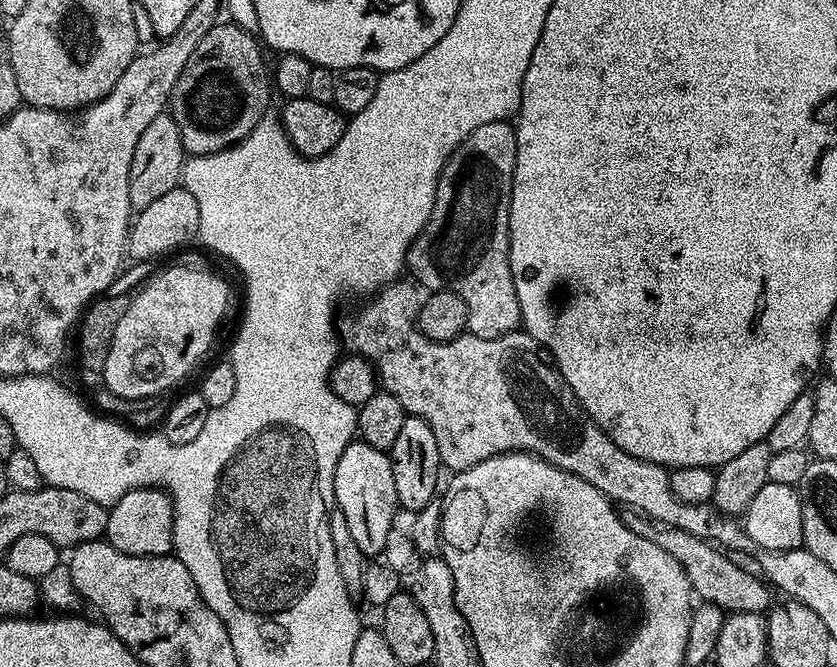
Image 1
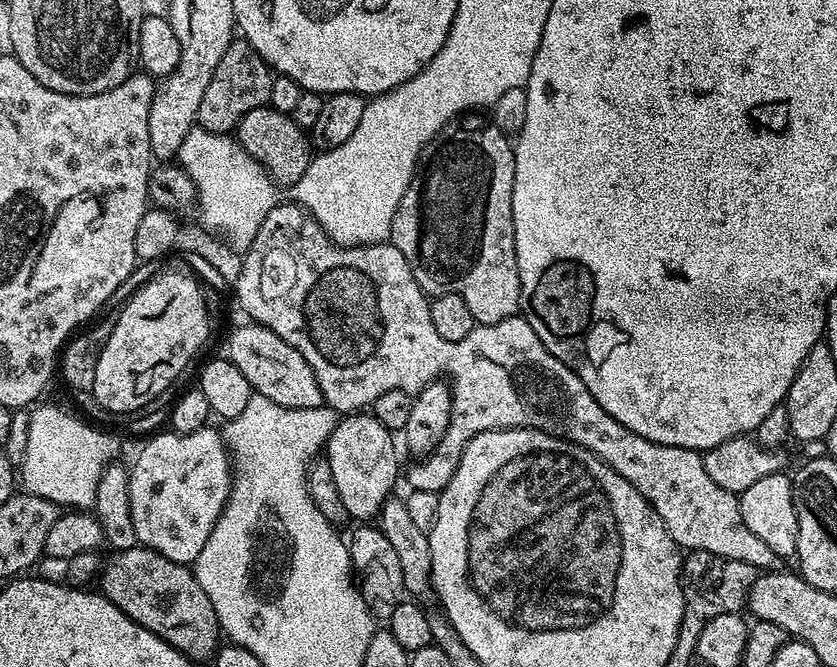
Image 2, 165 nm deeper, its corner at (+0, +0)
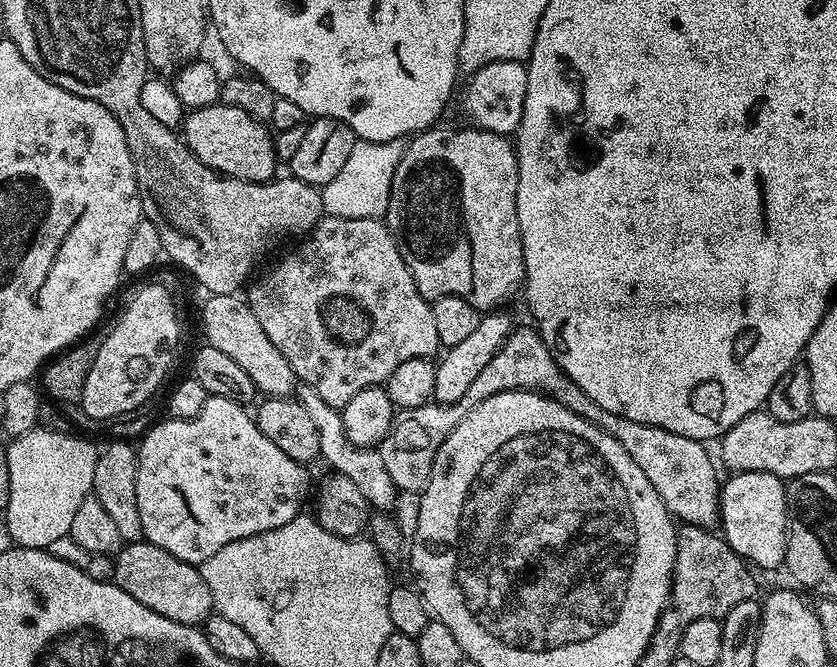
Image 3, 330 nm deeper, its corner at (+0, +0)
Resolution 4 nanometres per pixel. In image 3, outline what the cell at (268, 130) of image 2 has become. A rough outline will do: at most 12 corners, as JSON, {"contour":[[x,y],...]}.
{"contour":[[223,102],[183,117],[207,168],[264,184],[277,175],[263,120]]}

